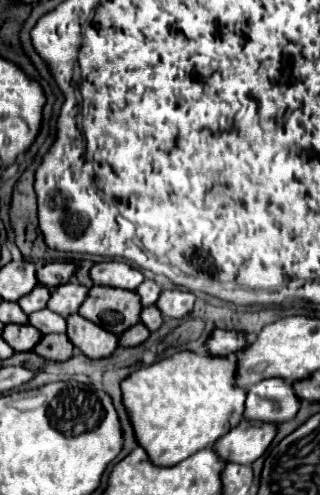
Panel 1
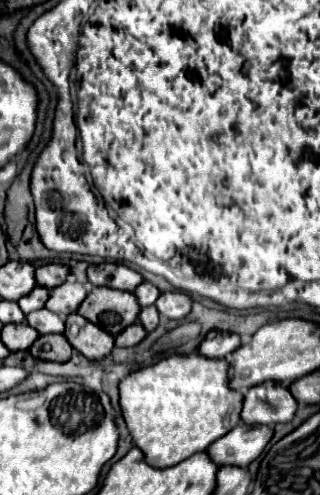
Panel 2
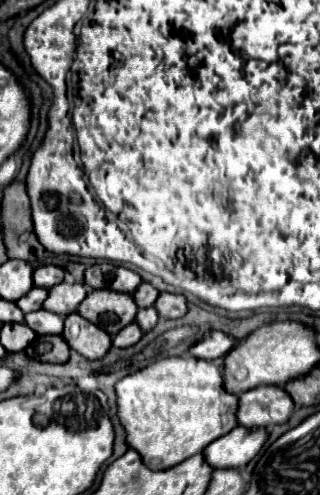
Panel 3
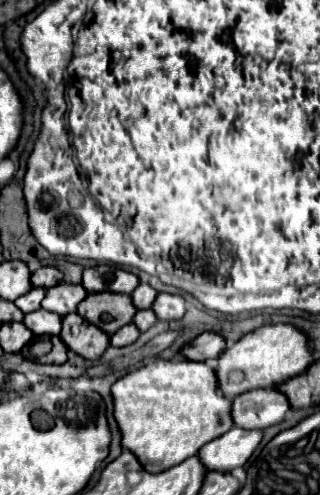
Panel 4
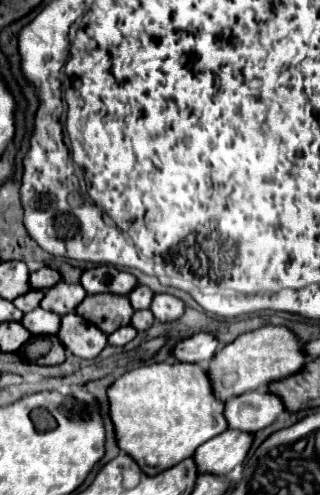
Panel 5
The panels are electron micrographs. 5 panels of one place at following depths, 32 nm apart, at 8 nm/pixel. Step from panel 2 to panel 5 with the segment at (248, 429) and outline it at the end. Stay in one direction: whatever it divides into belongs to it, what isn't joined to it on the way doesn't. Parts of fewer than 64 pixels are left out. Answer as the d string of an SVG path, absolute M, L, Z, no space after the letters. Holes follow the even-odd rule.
M226 430L220 436L206 440L196 448L192 458L200 474L216 472L216 476L226 476L234 466L242 464L252 448L252 434L240 430Z

